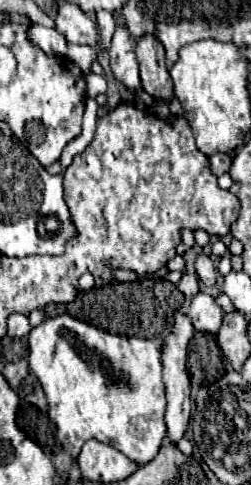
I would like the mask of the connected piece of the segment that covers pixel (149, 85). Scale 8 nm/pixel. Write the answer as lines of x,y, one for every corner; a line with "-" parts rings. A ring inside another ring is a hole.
145,35
139,39
135,47
135,55
139,61
139,71
141,71
139,73
141,89
149,93
153,99
169,103
173,99
173,83
165,67
163,45
155,37

